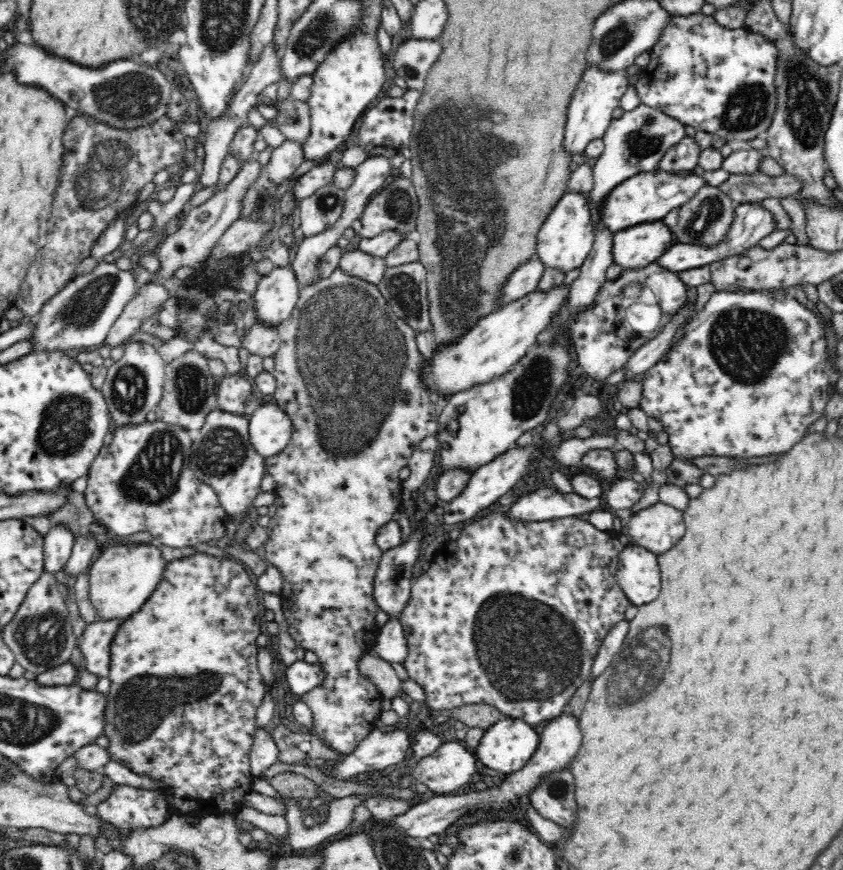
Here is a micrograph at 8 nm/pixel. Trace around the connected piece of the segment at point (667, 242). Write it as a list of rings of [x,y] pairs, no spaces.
[[[663,221],[645,222],[625,228],[612,236],[612,262],[622,270],[646,268],[675,242]]]

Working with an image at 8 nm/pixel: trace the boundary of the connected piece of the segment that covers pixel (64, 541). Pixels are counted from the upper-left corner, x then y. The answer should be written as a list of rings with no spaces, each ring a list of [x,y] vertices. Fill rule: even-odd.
[[[62,524],[52,525],[43,536],[43,558],[45,572],[56,575],[64,571],[71,558],[75,544],[75,534],[63,528]]]

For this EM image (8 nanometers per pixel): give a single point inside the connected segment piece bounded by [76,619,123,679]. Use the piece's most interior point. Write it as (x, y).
(94, 643)

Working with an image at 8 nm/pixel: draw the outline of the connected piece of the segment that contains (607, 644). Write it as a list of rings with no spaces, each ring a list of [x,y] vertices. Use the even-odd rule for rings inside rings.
[[[626,619],[617,622],[617,624],[614,625],[614,628],[609,630],[600,645],[594,665],[592,666],[592,678],[600,676],[604,670],[607,670],[610,667],[610,664],[613,664],[613,656],[616,656],[618,652],[620,652],[628,631],[629,621]]]

